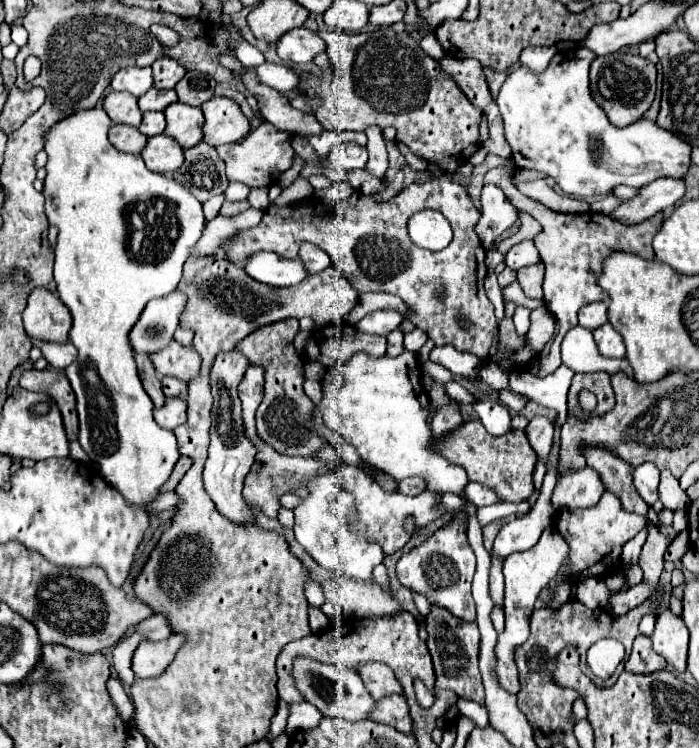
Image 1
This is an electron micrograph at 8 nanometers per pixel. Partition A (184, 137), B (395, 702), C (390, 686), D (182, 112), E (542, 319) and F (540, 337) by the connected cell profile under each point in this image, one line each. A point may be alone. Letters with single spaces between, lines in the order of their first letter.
A D
B
C
E F

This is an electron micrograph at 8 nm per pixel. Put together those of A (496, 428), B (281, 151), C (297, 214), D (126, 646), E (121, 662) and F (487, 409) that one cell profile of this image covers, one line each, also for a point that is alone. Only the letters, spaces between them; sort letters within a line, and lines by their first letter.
A F
B
C
D E

